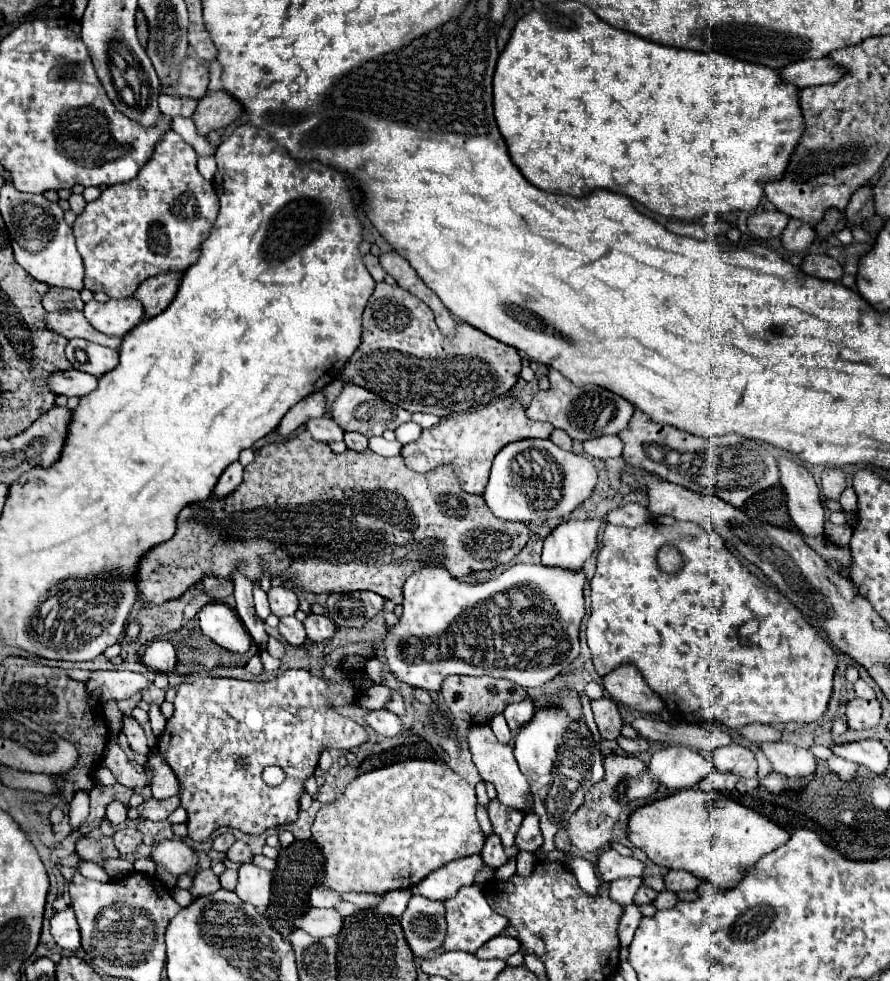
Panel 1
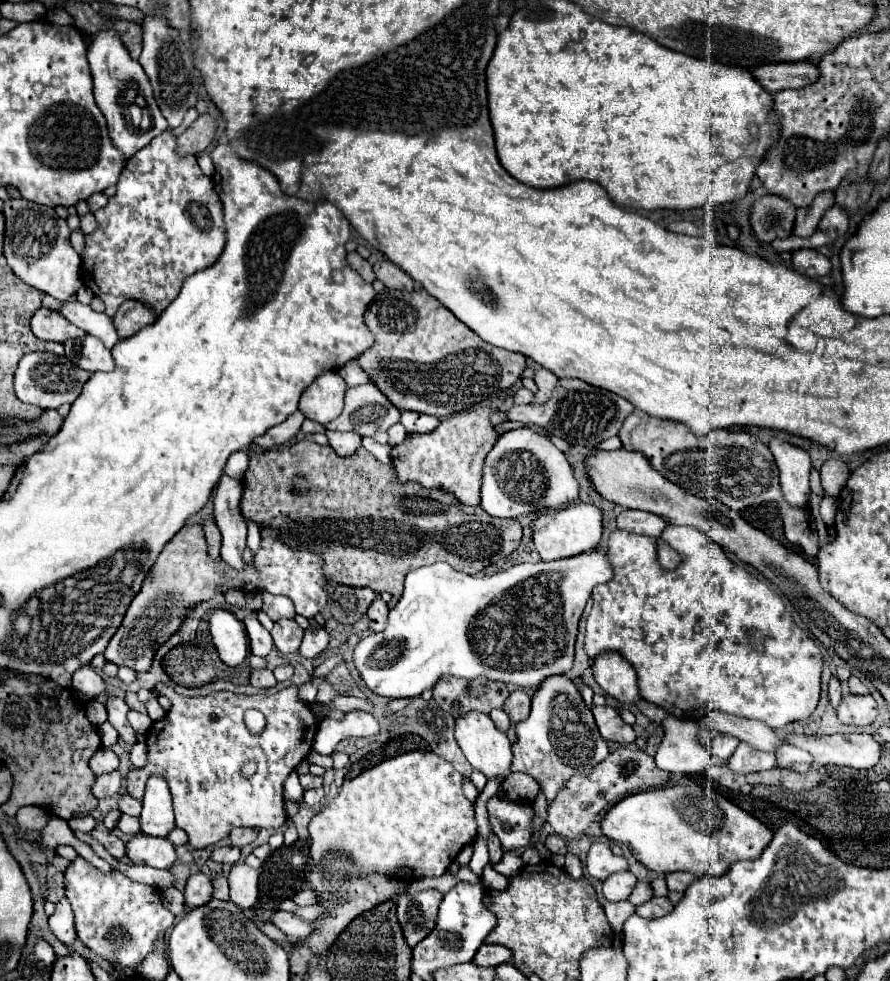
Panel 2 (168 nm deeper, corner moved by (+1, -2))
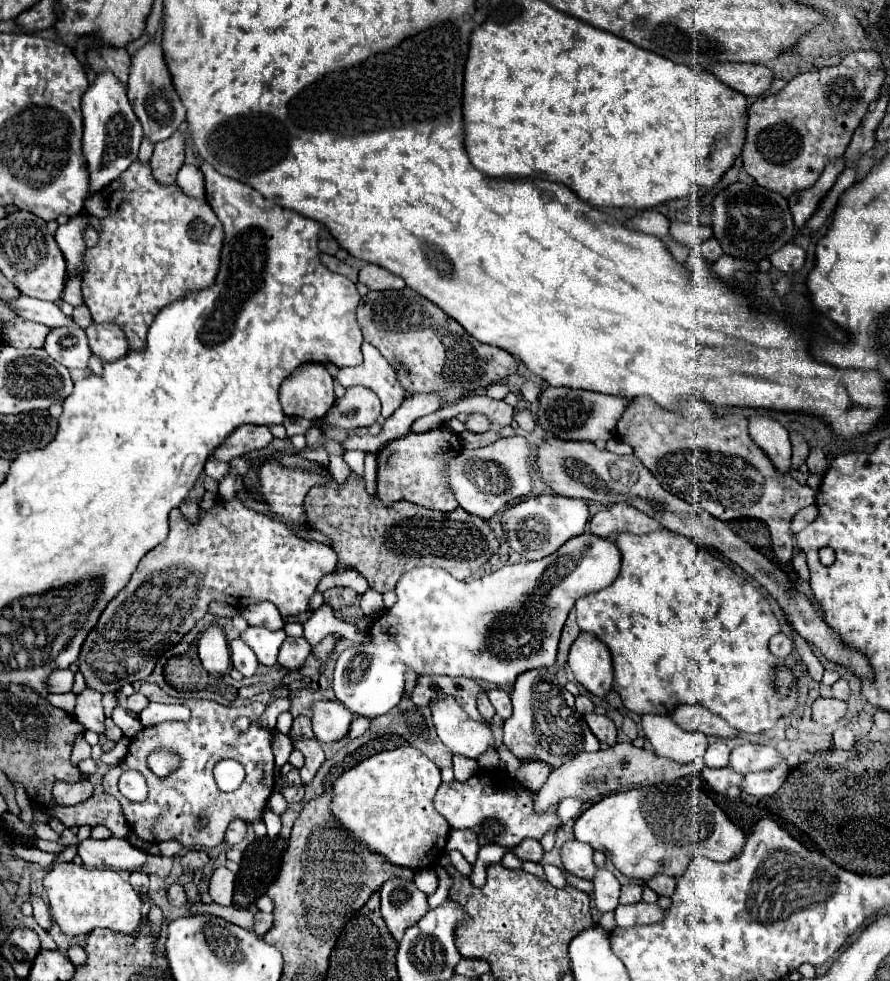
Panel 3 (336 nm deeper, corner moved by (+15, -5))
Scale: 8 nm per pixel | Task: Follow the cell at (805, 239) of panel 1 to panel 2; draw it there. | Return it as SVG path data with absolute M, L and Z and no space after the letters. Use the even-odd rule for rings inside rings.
M824 192L824 194L818 194L808 208L798 208L792 234L798 238L810 238L818 228L822 216L826 214L826 210L832 206L834 206L834 194Z

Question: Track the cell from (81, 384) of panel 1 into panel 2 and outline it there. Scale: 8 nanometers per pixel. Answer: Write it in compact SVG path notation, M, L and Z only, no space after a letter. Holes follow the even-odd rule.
M32 352L22 358L22 362L16 370L14 392L18 394L18 398L22 402L28 402L28 404L34 404L40 408L58 408L64 402L72 404L80 396L80 392L88 380L90 380L90 372L74 366L68 358L56 356L56 354L46 354L46 352Z

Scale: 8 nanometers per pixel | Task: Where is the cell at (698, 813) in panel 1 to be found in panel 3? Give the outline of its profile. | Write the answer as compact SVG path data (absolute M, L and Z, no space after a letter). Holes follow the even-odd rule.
M650 785L614 793L588 807L574 823L574 837L586 841L632 879L650 881L654 875L682 877L696 855L730 861L744 847L744 833L716 803L694 787Z

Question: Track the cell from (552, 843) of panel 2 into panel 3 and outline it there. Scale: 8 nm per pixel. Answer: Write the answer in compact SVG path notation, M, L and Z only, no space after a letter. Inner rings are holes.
M524 839L520 845L514 847L514 855L520 859L520 861L534 861L538 863L544 855L540 843L536 839Z

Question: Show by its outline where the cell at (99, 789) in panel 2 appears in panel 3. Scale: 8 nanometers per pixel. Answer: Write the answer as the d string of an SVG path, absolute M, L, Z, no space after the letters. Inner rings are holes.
M80 779L76 783L66 783L66 781L56 781L54 789L52 789L52 797L56 805L78 805L82 801L86 801L88 797L92 797L94 787L88 779Z

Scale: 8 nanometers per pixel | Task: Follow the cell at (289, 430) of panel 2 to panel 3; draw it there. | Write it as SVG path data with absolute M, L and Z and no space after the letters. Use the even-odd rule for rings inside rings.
M242 425L240 429L236 429L236 433L232 433L232 437L228 437L228 441L224 441L224 445L220 445L220 449L212 451L212 459L230 463L234 457L248 455L256 449L264 449L270 441L272 433L268 427Z

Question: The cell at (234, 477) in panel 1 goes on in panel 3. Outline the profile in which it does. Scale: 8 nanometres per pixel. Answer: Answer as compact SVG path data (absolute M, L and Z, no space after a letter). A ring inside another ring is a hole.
M240 639L230 641L230 655L232 655L234 669L238 669L244 677L252 677L256 673L258 659L244 641L240 641Z

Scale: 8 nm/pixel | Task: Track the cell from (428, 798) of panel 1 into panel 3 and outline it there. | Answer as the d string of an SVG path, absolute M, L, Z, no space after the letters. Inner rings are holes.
M404 745L376 753L342 773L334 783L332 811L336 819L390 863L424 869L436 845L436 859L444 853L450 833L448 821L434 809L434 793L440 787L440 769L418 749Z

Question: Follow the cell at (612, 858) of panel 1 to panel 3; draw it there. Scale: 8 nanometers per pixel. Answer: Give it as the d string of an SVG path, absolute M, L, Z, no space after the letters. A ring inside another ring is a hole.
M566 841L562 845L562 863L564 869L576 877L584 877L584 879L592 879L596 873L596 865L592 861L592 853L594 849L588 843L580 843L580 841Z

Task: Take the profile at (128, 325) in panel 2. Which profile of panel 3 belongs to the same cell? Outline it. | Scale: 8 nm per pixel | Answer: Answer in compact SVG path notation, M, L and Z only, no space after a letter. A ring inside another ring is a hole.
M92 323L86 329L88 335L88 345L92 355L102 359L104 363L116 361L128 353L128 343L118 325L98 325Z

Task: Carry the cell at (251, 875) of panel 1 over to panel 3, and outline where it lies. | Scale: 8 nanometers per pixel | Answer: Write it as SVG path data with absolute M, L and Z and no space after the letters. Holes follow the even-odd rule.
M218 867L210 879L210 897L218 905L232 905L234 875L226 867Z

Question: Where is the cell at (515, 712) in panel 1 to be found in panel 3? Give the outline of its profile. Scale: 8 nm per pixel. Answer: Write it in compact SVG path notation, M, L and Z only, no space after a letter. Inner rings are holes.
M492 689L492 691L488 691L488 697L490 697L496 713L502 719L508 719L512 715L512 703L510 703L510 693L508 691L504 691L504 689Z

